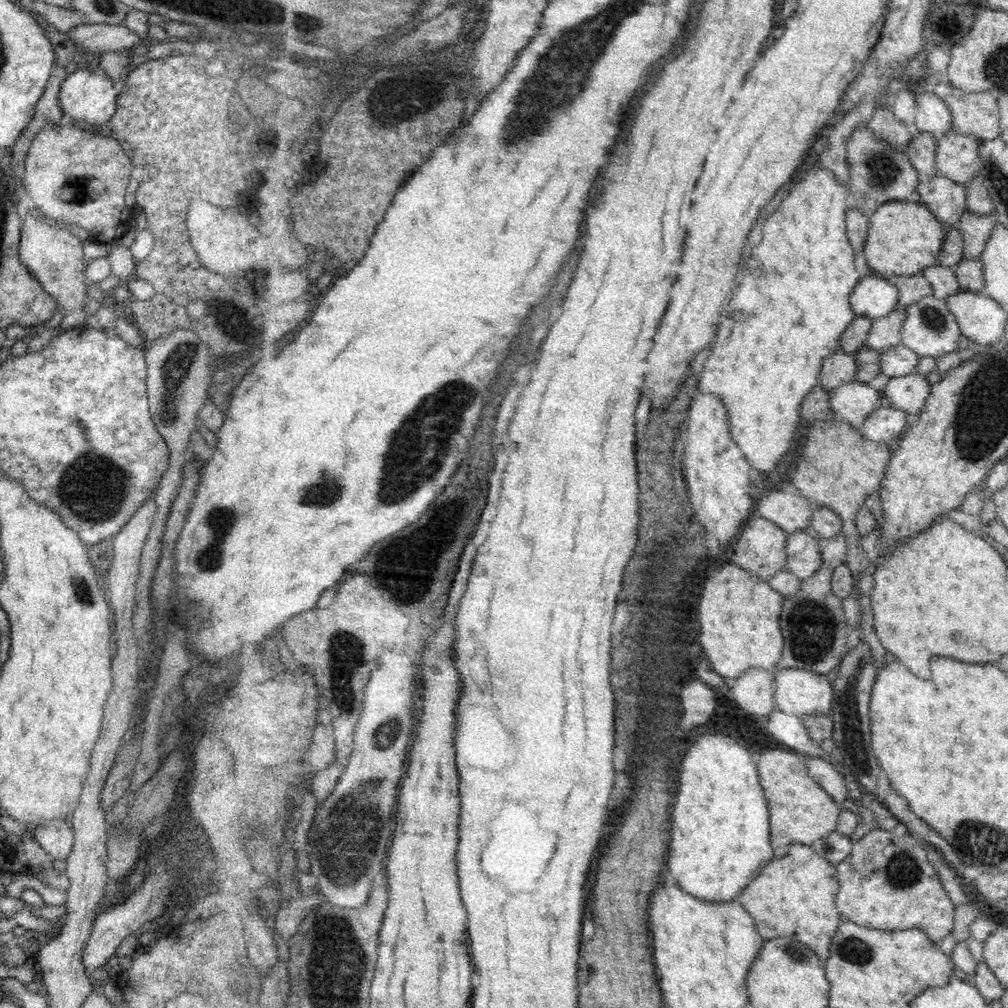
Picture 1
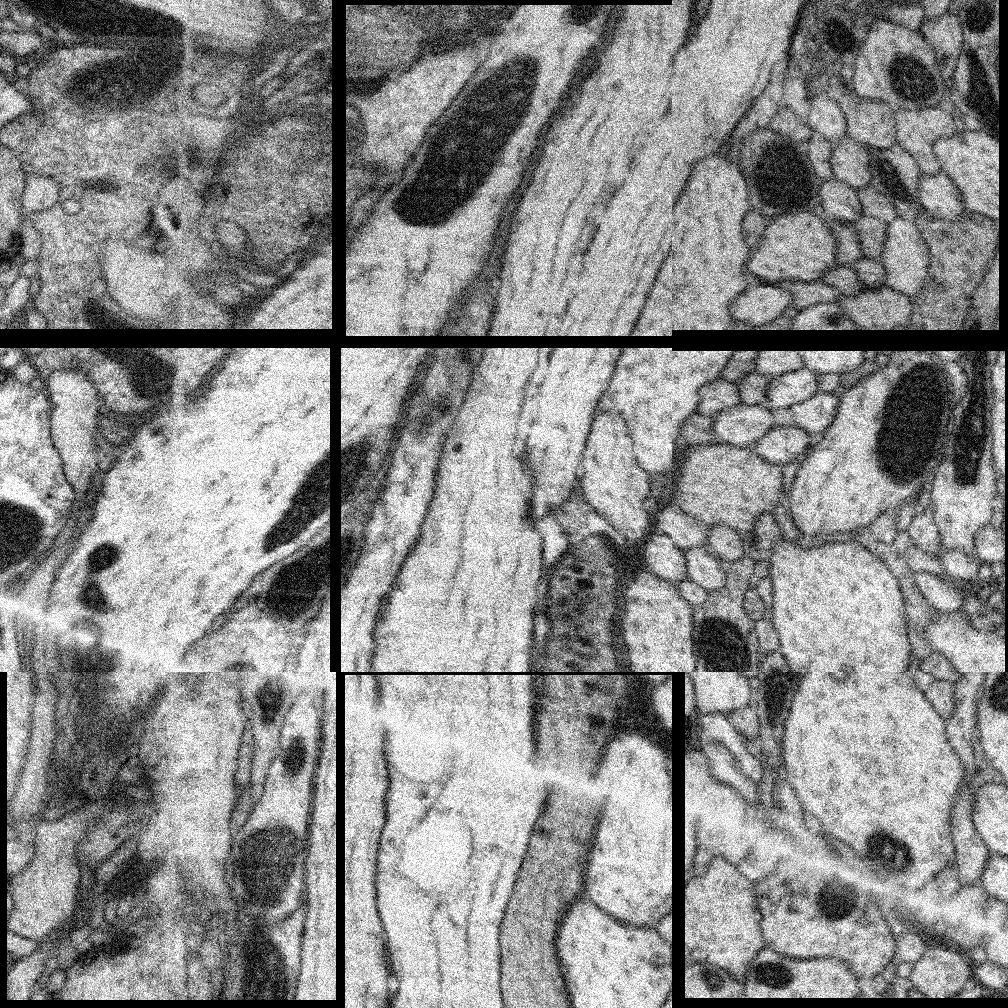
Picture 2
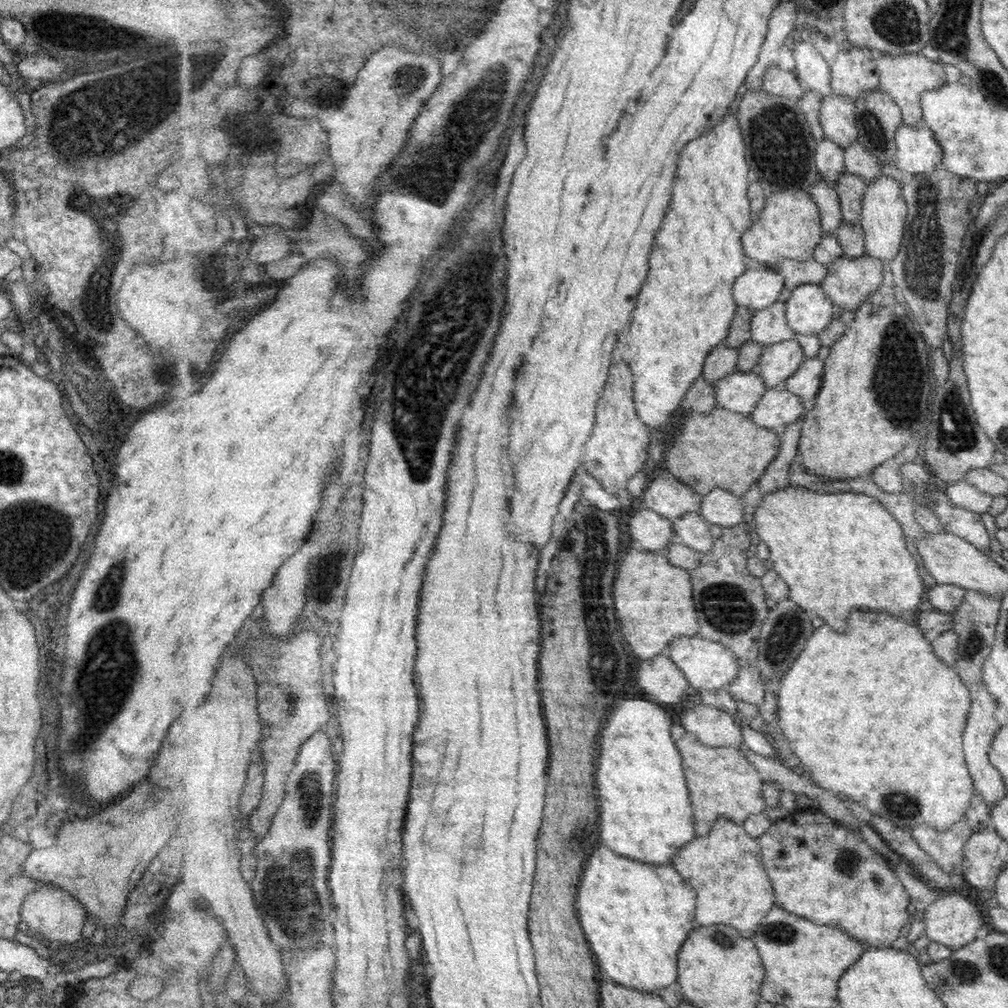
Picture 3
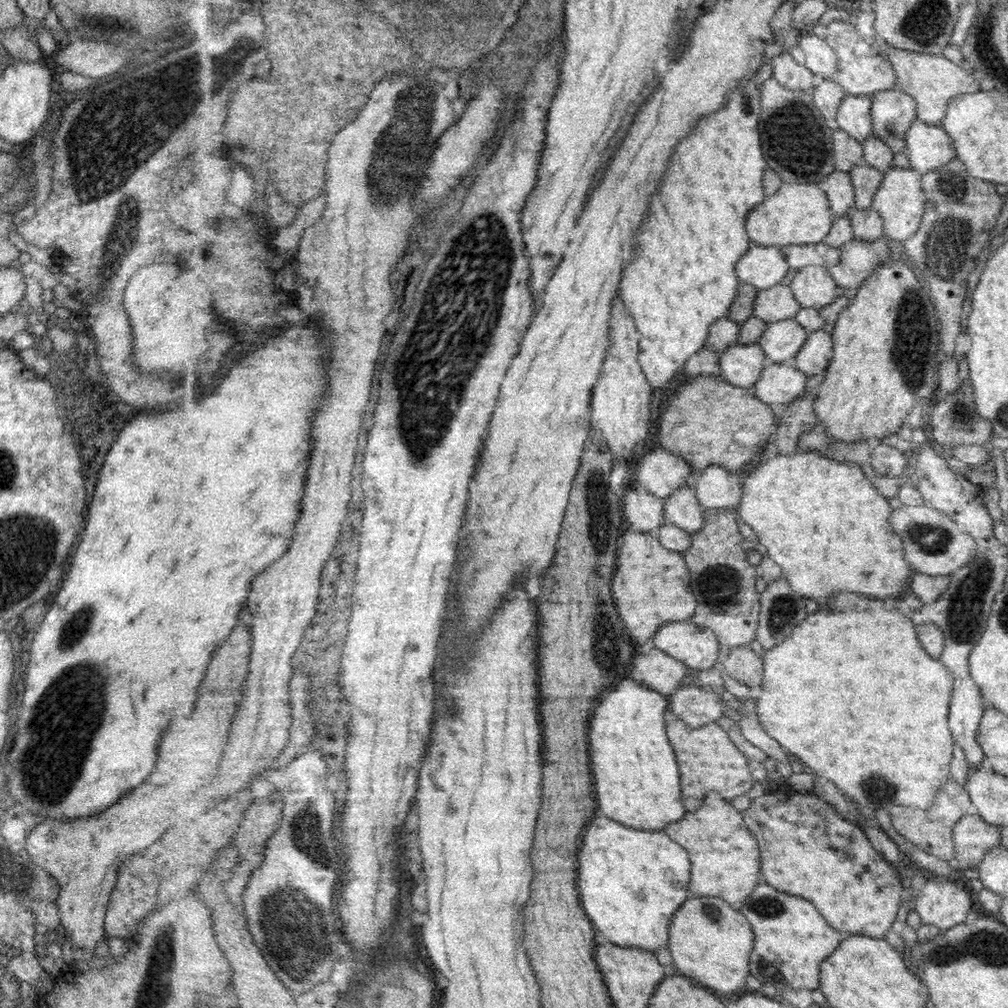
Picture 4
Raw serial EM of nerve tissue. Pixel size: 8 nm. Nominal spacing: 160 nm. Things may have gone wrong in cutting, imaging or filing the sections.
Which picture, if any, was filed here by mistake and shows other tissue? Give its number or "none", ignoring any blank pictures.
none

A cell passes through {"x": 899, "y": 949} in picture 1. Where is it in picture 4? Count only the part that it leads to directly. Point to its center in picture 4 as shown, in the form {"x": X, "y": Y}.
{"x": 792, "y": 936}

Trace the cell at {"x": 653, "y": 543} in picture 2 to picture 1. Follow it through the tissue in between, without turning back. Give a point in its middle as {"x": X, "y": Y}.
{"x": 762, "y": 549}

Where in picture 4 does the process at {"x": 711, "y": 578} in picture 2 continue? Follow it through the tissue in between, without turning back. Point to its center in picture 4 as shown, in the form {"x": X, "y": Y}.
{"x": 682, "y": 509}

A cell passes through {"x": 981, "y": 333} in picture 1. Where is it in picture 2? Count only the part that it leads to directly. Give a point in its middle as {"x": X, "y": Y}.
{"x": 881, "y": 310}

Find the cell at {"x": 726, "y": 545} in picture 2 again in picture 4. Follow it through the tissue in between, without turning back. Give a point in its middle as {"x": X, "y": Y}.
{"x": 716, "y": 488}

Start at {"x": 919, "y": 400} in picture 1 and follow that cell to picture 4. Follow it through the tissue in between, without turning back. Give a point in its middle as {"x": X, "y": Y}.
{"x": 813, "y": 359}

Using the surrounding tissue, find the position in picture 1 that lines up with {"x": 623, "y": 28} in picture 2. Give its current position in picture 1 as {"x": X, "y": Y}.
{"x": 686, "y": 11}

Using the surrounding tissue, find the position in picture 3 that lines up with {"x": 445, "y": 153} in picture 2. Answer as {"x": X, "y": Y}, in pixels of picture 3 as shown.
{"x": 430, "y": 128}

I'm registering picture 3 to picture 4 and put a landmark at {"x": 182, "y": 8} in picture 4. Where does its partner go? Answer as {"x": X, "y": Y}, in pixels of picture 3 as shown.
{"x": 158, "y": 8}

